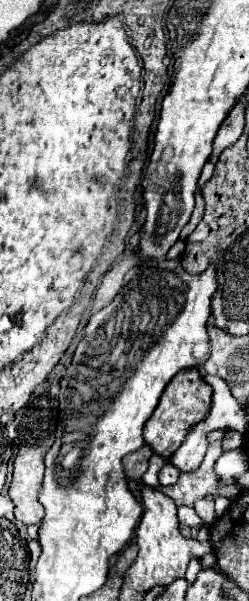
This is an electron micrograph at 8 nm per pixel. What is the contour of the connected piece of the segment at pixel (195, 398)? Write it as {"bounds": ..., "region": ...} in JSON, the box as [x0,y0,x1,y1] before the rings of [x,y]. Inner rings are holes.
{"bounds":[145,368,211,458],"region":[[[197,368],[181,370],[173,376],[173,380],[167,384],[165,392],[161,394],[161,400],[153,412],[153,416],[145,424],[145,442],[163,458],[173,456],[173,452],[183,444],[185,436],[189,434],[189,428],[203,420],[211,408],[211,388],[205,384],[203,376]]]}

